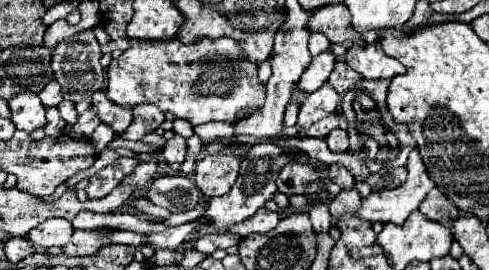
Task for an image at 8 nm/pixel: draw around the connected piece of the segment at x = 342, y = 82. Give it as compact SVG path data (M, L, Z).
M337 61L331 77L327 79L327 83L331 83L331 87L339 95L345 95L345 91L349 91L351 87L355 87L357 81L361 81L361 75L357 71L353 71L345 61Z

